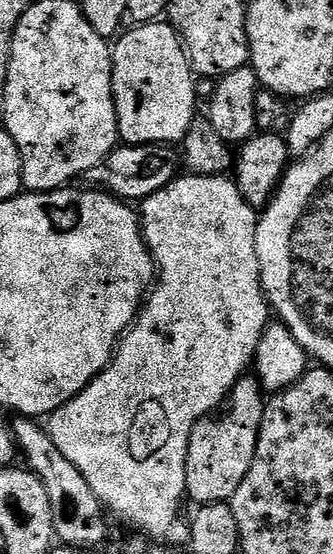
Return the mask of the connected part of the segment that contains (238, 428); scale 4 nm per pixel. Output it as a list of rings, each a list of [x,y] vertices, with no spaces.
[[[254,377],[237,381],[225,406],[218,413],[203,419],[189,437],[187,454],[187,493],[195,505],[225,503],[237,493],[237,485],[245,481],[249,465],[257,453],[257,437],[263,420],[265,392]]]

